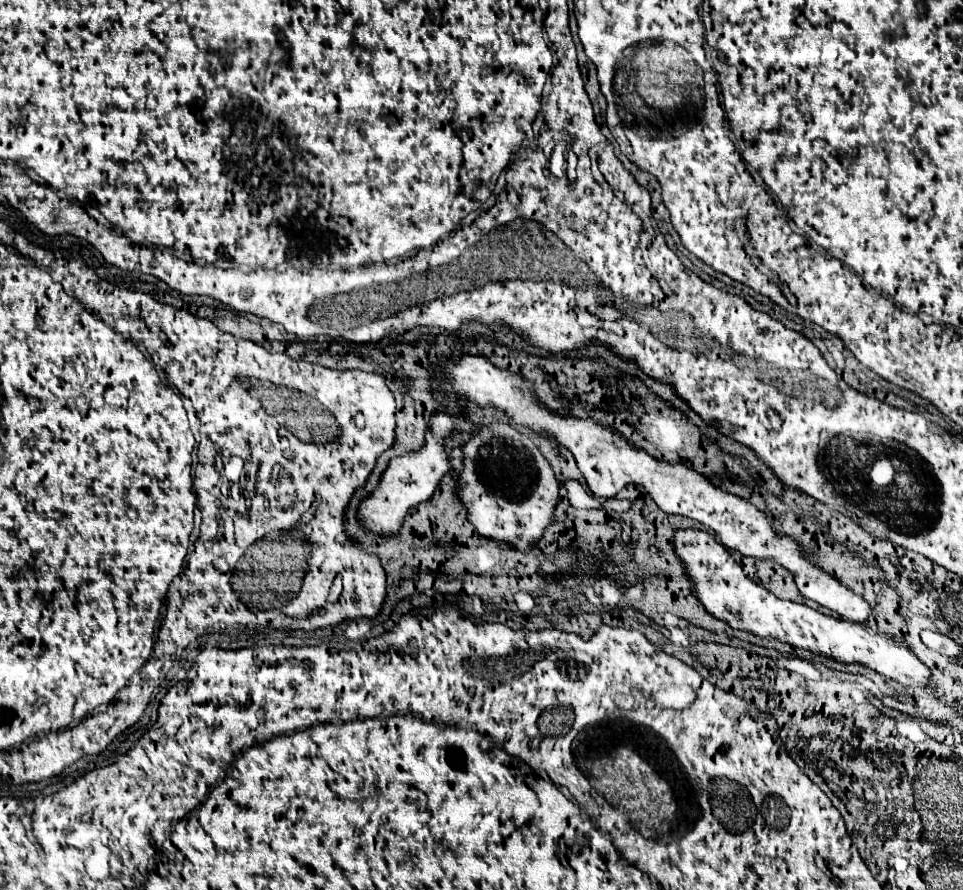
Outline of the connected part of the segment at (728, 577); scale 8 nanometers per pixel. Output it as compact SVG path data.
M690 528L676 530L676 554L684 560L690 580L694 582L694 596L712 616L728 622L728 626L766 638L778 638L790 646L806 648L810 652L822 652L840 662L860 662L906 686L930 686L928 668L902 642L874 634L862 624L824 616L804 604L772 596L766 588L758 586L742 572L742 568L714 536Z

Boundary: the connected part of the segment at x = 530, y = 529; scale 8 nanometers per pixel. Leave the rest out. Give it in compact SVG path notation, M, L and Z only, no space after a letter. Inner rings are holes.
M504 420L492 424L482 422L480 432L472 434L470 442L464 448L464 470L458 484L462 502L468 508L468 518L476 530L486 538L512 542L522 552L530 550L530 546L540 540L544 528L552 522L552 510L558 502L558 480L554 478L550 464L538 452L530 436L518 432L514 424L508 424Z

